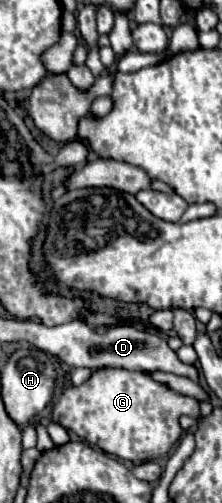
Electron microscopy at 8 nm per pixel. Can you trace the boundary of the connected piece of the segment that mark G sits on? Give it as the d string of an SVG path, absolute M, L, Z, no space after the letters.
M100 368L80 386L68 386L54 406L54 420L76 432L88 444L102 448L122 460L144 462L168 454L182 436L178 418L188 414L200 416L198 400L182 396L166 384L158 384L146 372L130 372L124 368Z

